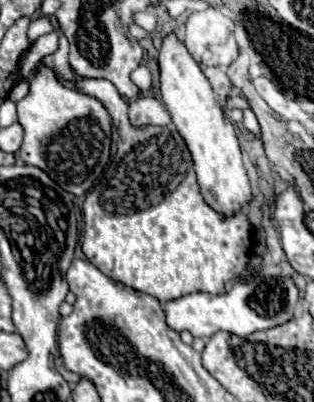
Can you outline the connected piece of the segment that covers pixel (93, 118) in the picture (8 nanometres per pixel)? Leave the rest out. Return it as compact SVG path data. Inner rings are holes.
M41 67L31 81L27 97L17 103L17 113L25 129L21 159L43 169L61 189L77 197L85 195L109 161L111 117L105 105L91 95L65 87L51 69Z

